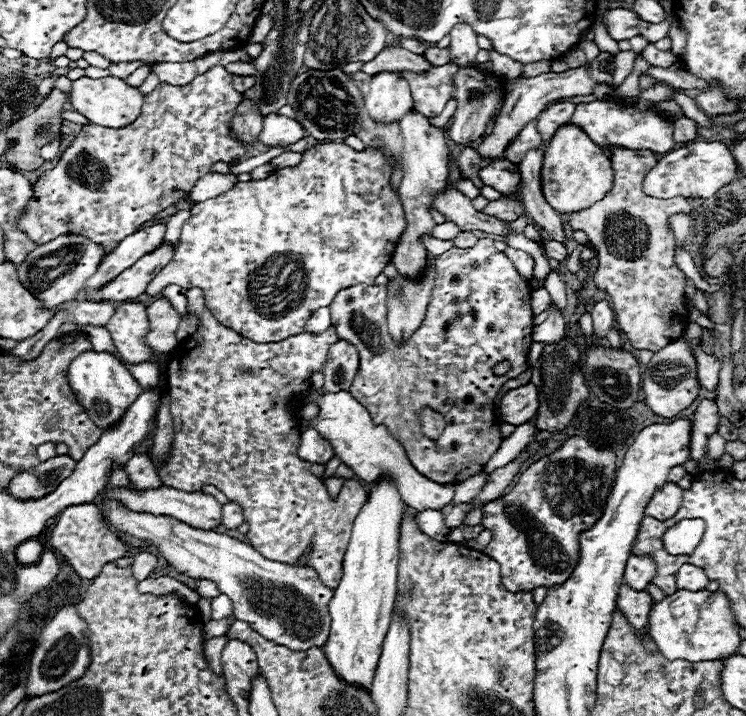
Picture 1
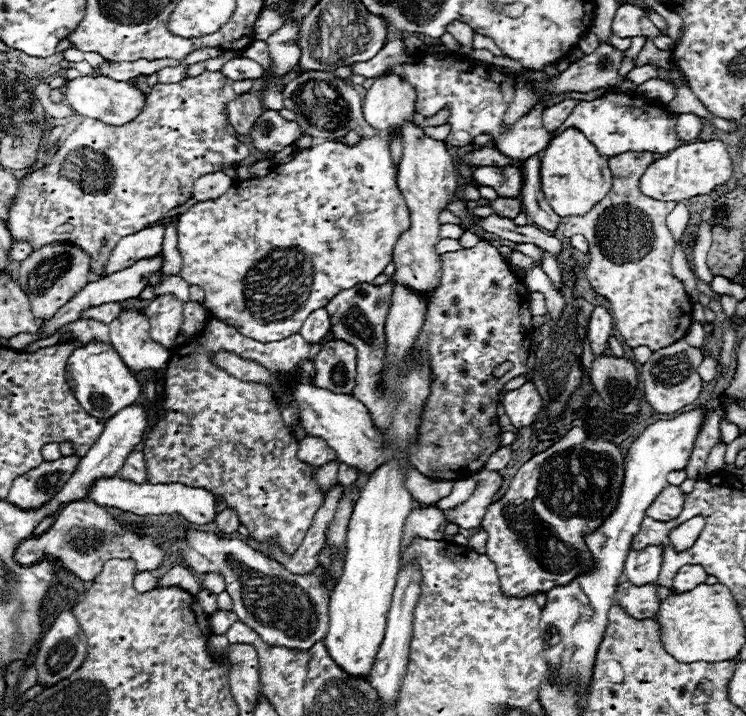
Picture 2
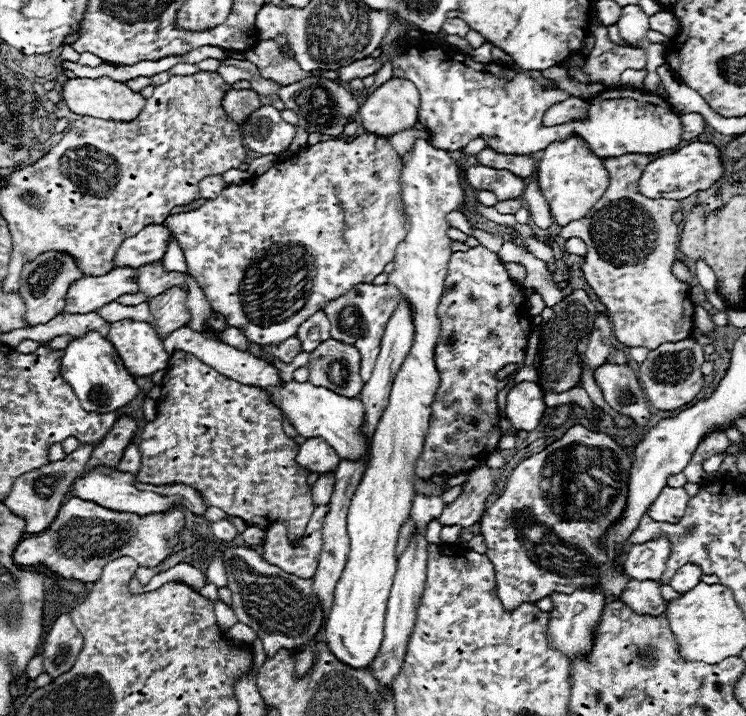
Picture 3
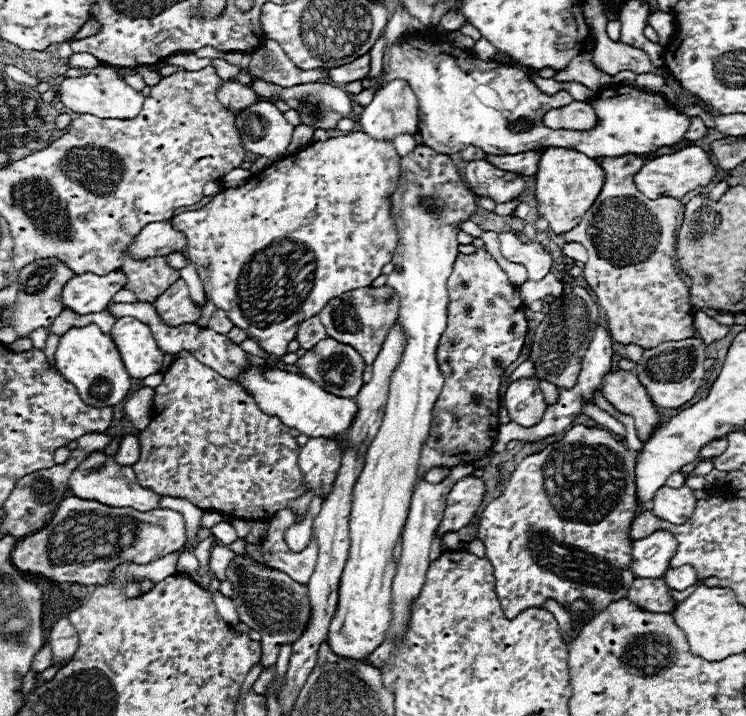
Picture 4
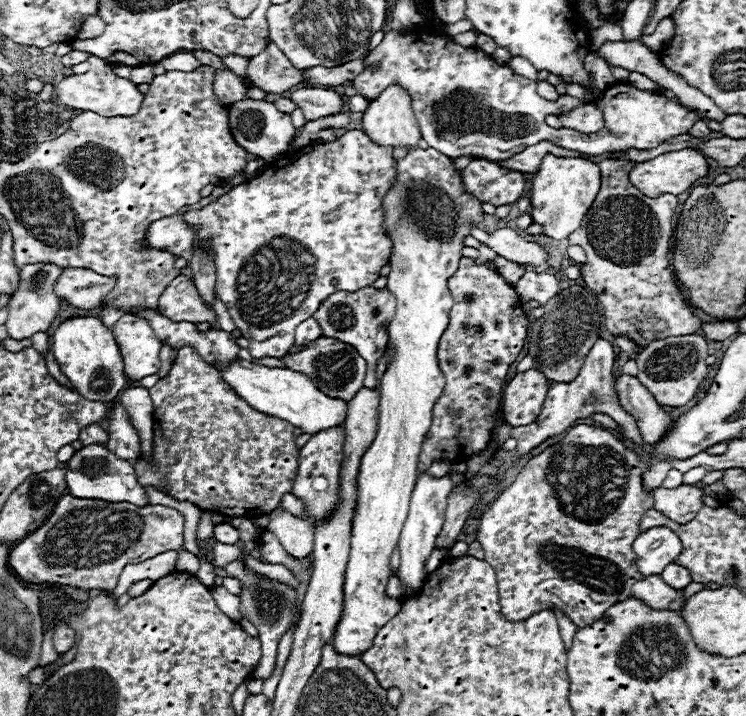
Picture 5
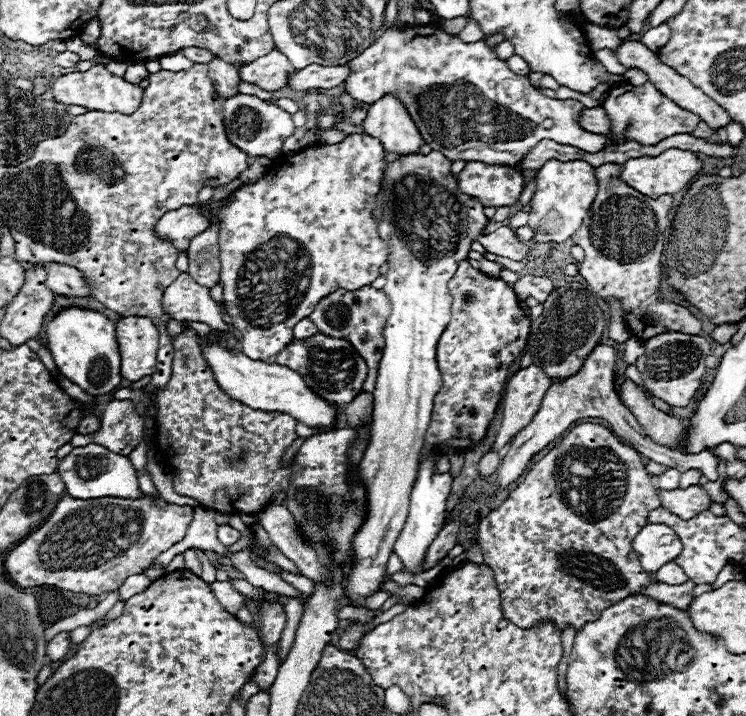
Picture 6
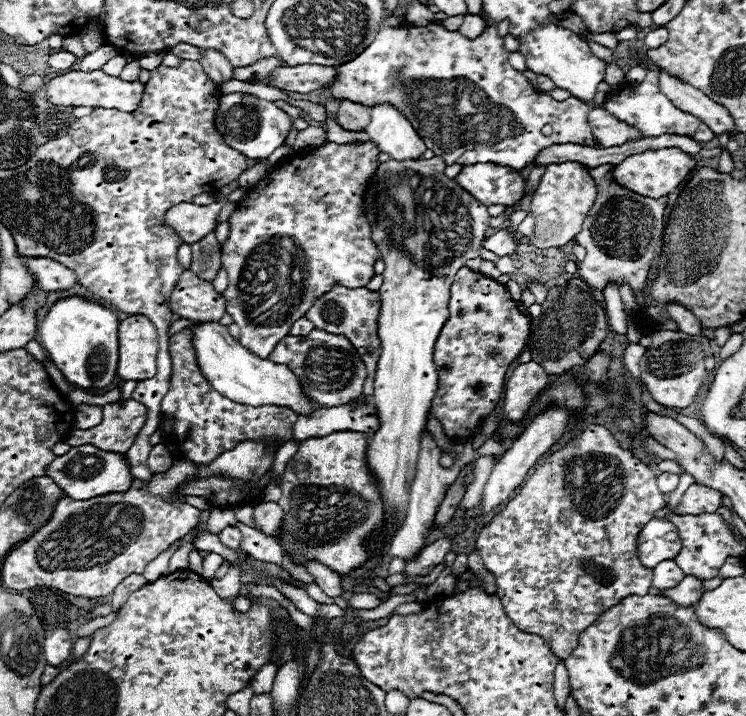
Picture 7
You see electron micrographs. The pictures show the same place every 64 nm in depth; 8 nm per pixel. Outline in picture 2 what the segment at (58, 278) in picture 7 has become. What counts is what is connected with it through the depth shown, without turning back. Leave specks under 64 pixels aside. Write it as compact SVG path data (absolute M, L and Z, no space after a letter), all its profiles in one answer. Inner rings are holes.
M158 254L156 258L142 258L142 260L136 262L134 266L124 268L124 270L114 272L114 274L108 274L106 278L100 278L100 280L96 280L96 282L88 282L70 302L66 302L48 322L44 322L42 334L40 334L36 340L50 338L50 336L56 332L56 328L60 328L60 326L64 326L64 324L68 324L68 322L78 320L78 314L80 314L82 310L86 310L88 306L100 306L100 304L104 304L104 302L124 302L124 300L130 300L130 298L140 296L140 292L144 290L144 286L146 286L146 282L148 282L146 278L148 278L150 274L158 272L158 270L162 268L162 264L164 264L164 254Z

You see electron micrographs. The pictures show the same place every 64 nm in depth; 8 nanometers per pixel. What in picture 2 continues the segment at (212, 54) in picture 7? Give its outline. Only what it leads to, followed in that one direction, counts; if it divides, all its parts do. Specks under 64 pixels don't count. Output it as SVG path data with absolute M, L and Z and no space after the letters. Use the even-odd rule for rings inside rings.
M240 94L234 102L228 104L228 118L230 118L230 124L232 128L240 134L240 136L248 136L250 130L254 128L256 120L260 118L262 114L262 102L252 96L252 94Z

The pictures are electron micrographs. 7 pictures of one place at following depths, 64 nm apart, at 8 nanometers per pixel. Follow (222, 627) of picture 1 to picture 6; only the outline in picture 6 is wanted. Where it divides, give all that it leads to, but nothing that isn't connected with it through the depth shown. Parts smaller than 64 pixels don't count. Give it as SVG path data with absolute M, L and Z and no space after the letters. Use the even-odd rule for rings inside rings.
M214 582L212 584L212 592L216 594L216 600L230 612L230 614L238 614L238 610L242 608L244 604L244 596L240 592L236 592L230 582Z

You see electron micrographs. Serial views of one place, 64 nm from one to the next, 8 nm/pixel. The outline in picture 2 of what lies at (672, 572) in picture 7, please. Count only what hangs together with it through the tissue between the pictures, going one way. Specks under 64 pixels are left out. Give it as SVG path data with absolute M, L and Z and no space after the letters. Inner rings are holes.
M686 564L674 576L674 592L688 592L706 582L706 572L698 564Z

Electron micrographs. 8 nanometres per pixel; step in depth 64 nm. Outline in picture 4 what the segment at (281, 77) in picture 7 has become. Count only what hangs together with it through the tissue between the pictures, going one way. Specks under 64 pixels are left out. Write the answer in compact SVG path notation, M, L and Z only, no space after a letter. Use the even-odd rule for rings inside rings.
M364 54L360 58L356 58L356 62L350 62L350 64L344 64L340 68L332 68L328 70L330 72L330 80L332 82L340 82L340 84L346 84L346 82L354 82L354 80L362 80L368 76L370 72L370 56Z

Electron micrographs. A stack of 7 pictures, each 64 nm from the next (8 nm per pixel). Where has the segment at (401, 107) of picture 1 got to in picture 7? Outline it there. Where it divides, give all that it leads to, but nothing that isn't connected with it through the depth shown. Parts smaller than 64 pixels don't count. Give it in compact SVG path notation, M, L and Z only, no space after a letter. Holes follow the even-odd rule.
M376 104L370 108L370 124L366 126L366 134L394 160L416 160L426 150L422 138L404 114L388 104Z

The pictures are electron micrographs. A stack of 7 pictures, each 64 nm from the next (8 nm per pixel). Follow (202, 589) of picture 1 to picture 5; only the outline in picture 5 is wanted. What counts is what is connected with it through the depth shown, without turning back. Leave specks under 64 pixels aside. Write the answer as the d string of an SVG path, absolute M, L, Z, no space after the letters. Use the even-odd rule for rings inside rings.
M216 542L212 554L214 554L214 558L212 558L214 568L222 570L222 568L226 568L228 562L232 562L232 560L236 560L240 556L240 550L234 544L220 544L220 542Z

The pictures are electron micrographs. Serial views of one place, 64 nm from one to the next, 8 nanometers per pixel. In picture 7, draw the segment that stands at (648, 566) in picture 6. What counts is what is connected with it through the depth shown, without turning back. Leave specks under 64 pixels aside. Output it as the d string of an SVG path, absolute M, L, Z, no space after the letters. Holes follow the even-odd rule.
M652 518L638 534L636 546L638 546L640 562L652 570L662 560L668 560L668 558L674 560L682 548L676 526L668 520L656 520L656 518Z

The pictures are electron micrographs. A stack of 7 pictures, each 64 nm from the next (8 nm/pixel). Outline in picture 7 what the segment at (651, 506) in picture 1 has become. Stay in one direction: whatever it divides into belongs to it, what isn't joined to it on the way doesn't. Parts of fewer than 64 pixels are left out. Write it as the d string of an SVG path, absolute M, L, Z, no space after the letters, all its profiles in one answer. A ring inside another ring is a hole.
M692 484L680 504L676 506L676 512L686 516L686 514L702 514L702 512L714 512L716 508L720 508L720 492L700 486L700 484Z

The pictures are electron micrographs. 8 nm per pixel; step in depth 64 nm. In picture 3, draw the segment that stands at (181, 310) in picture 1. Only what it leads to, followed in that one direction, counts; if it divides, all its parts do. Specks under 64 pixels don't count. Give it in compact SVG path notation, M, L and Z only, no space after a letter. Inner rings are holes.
M152 262L148 266L142 266L136 282L140 286L140 292L144 292L150 298L166 292L172 286L186 286L184 274L180 274L180 272L166 272L160 262Z

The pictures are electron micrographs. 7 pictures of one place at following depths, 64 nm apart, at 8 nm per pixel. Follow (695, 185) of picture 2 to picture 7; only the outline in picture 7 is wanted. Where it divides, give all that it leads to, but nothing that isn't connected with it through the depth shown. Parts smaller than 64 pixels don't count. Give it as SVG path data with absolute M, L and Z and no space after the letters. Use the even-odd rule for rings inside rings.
M664 148L664 150L656 150L656 152L648 150L642 154L634 154L634 156L626 158L624 162L616 164L614 180L620 186L630 188L632 192L636 192L640 196L662 198L662 196L670 194L672 190L676 190L694 168L696 168L696 160L690 154L682 152L680 148Z

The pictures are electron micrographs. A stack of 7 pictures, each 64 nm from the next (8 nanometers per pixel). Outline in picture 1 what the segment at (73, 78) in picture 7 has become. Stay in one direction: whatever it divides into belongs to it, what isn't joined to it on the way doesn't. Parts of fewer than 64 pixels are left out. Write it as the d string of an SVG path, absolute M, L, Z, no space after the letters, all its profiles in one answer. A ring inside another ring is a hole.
M106 76L106 78L78 78L72 82L72 92L68 96L68 102L76 112L86 116L90 122L106 126L106 128L124 128L132 124L142 110L144 96L138 88L128 86L124 80Z

